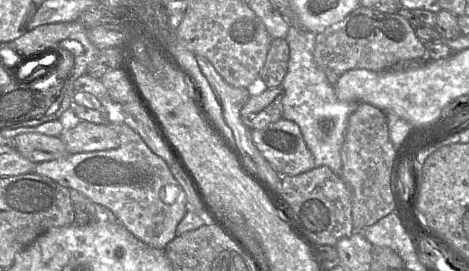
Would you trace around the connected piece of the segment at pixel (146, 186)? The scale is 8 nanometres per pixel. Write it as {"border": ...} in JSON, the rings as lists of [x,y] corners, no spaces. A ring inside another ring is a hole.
{"border":[[[125,123],[112,124],[112,127],[119,134],[120,145],[117,148],[69,154],[60,159],[40,162],[36,164],[34,173],[48,177],[70,190],[78,191],[94,203],[108,208],[118,222],[139,241],[150,248],[164,250],[176,237],[176,227],[187,212],[186,195],[167,163],[148,148],[136,131]]]}

